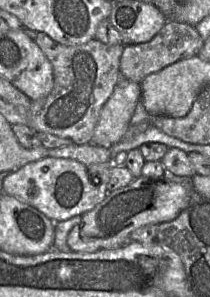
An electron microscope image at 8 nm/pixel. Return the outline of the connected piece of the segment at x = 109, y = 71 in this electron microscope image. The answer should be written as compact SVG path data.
M38 32L34 41L52 64L54 86L46 97L31 101L29 126L37 132L68 138L75 145L83 145L91 142L101 109L112 95L117 83L122 79L120 58L125 45L107 45L96 38L84 44L64 45L54 41L43 32Z

